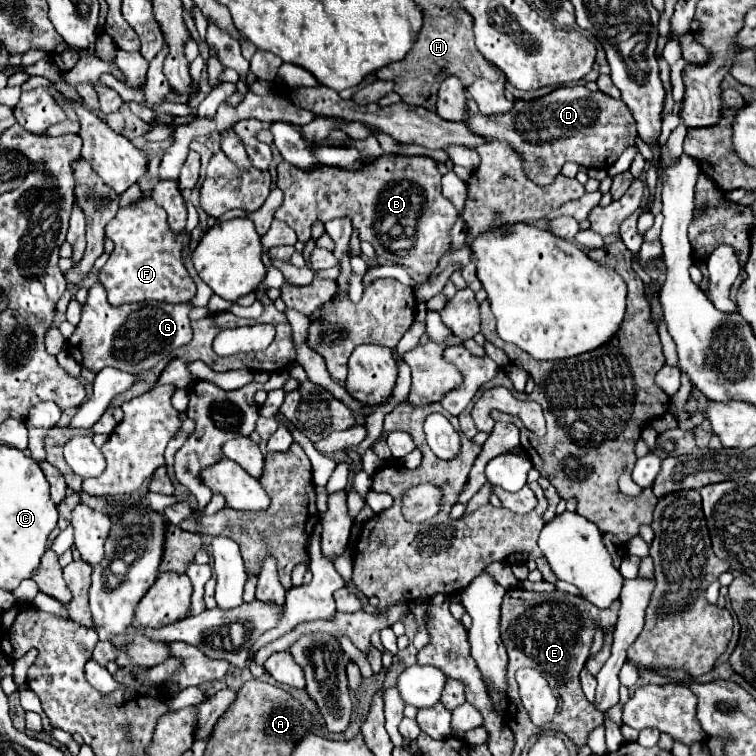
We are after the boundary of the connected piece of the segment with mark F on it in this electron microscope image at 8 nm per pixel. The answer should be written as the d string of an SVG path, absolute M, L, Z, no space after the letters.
M151 197L119 209L119 213L105 227L105 235L115 243L115 249L109 255L109 261L105 263L105 267L99 271L99 283L105 287L107 299L113 307L119 307L125 303L149 301L149 299L163 301L163 303L185 303L195 297L195 281L187 273L183 265L183 257L181 257L183 247L189 243L189 235L185 229L175 233L167 223L165 211L157 203L153 203Z

